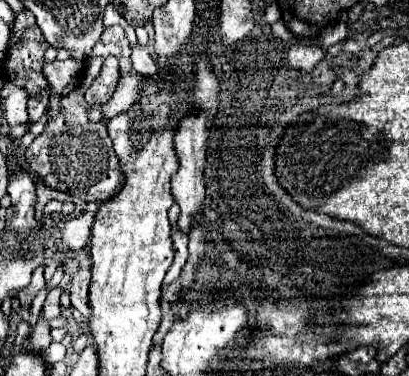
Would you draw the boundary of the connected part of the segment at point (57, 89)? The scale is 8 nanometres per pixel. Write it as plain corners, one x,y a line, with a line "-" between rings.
69,59
53,61
53,63
45,63
43,65
43,75
53,85
53,93
51,93
51,101
49,101
49,105
51,105
49,117
53,117
53,113
59,109
59,101
61,101
59,93
63,91
63,87
69,81
73,81
73,75
77,75
79,69
81,69
81,63
69,61

